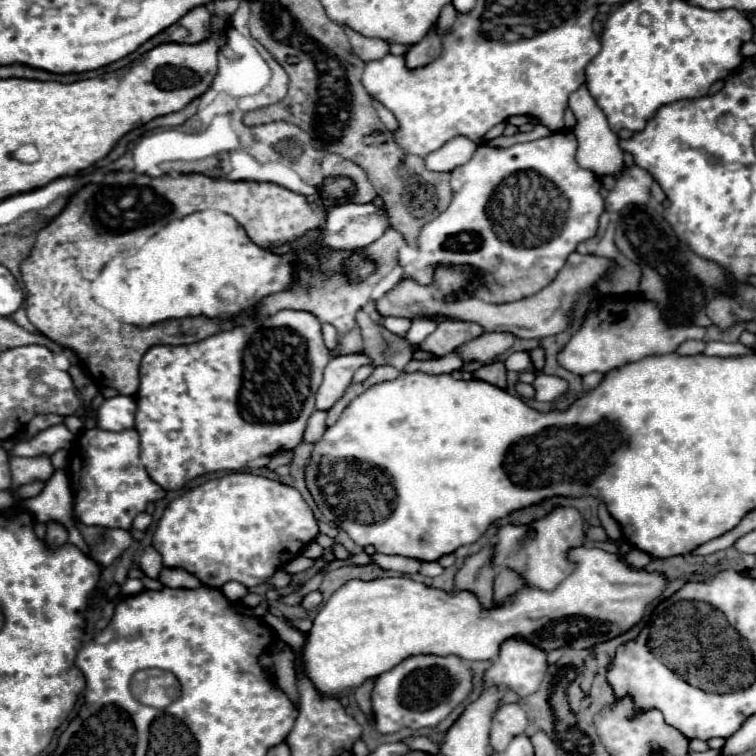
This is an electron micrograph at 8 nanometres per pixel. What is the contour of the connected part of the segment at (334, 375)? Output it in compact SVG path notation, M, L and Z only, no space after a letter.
M348 353L332 357L324 369L324 381L316 393L316 409L328 411L346 391L352 381L352 375L364 363L372 363L372 359L364 353Z

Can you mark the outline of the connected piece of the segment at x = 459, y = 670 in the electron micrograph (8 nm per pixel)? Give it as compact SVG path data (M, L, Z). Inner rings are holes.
M412 655L390 671L376 677L372 689L372 711L380 733L394 733L402 727L436 727L472 693L474 673L456 655Z

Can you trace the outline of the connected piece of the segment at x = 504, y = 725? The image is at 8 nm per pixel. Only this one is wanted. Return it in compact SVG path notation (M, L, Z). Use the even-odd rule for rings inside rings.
M502 705L492 717L490 747L498 753L504 751L506 745L512 741L512 737L524 733L526 723L528 719L520 705Z

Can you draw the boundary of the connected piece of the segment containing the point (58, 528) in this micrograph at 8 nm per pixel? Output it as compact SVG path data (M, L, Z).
M50 521L48 523L48 529L46 529L46 543L52 547L52 545L64 545L68 541L68 531L62 523L56 523L56 521Z

